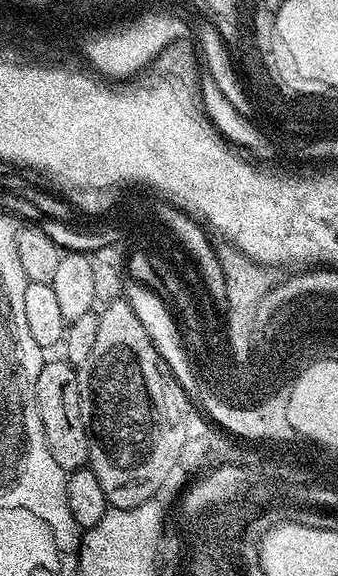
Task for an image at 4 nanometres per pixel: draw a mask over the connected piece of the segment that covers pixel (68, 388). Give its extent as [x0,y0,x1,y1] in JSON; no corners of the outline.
[36,360,88,471]

